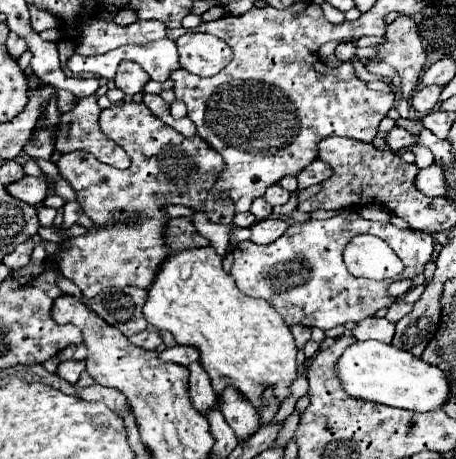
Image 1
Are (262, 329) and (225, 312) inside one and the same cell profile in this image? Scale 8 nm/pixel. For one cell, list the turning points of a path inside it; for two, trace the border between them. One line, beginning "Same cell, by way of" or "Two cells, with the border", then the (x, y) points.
Same cell, by way of (256, 332)

